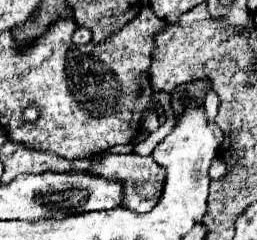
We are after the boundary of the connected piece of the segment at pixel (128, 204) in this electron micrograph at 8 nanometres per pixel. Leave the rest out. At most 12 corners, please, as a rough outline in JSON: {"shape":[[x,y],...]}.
{"shape":[[96,153],[90,175],[124,183],[124,207],[148,213],[164,189],[152,157]]}

